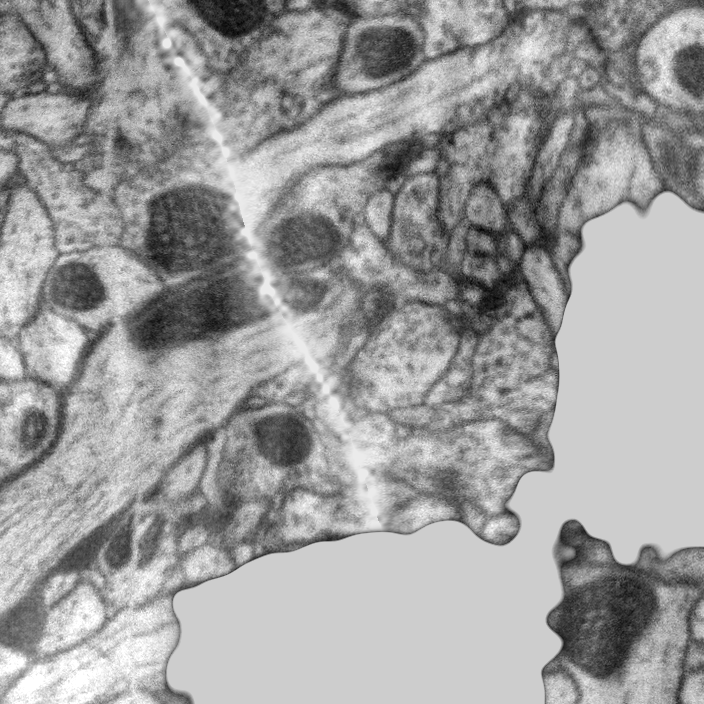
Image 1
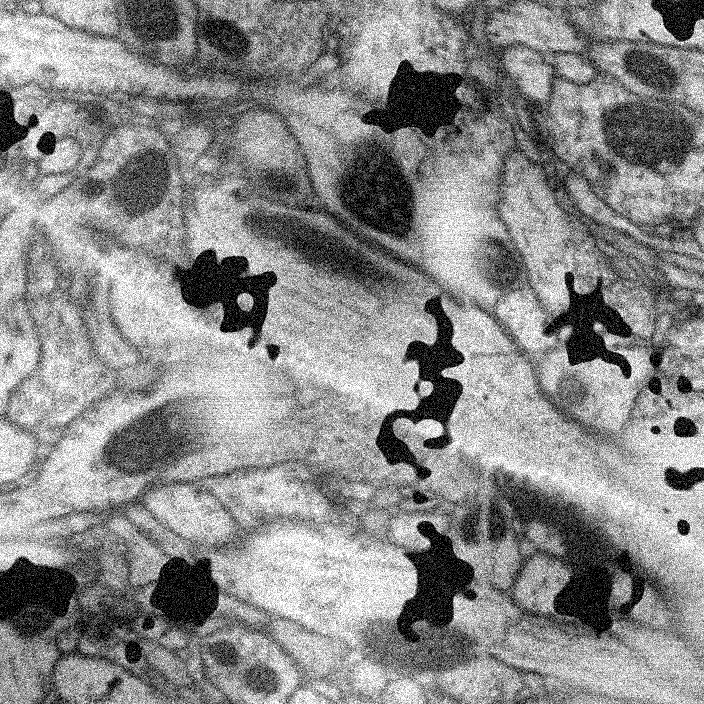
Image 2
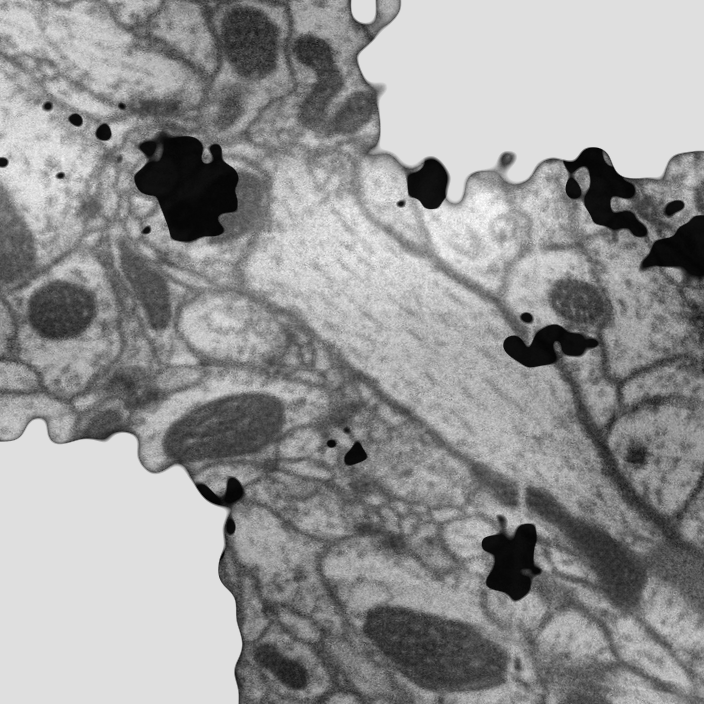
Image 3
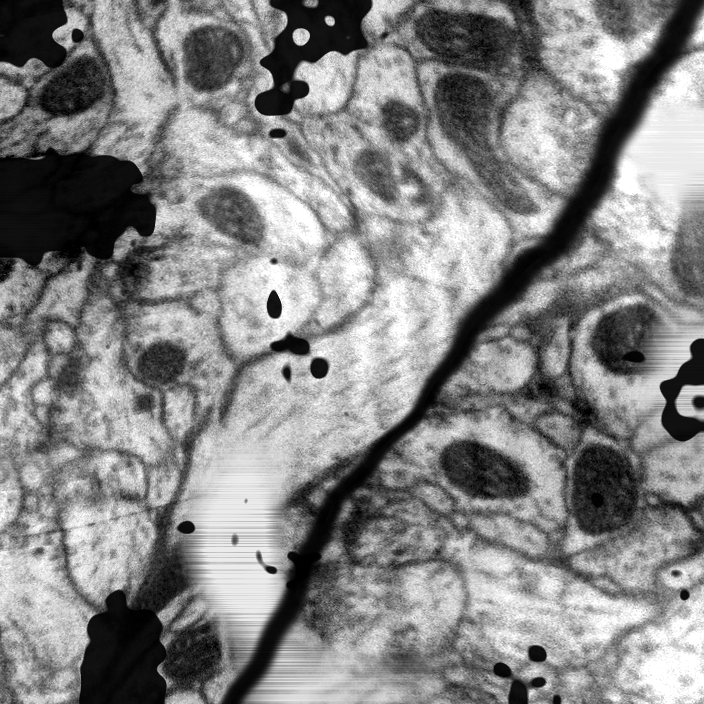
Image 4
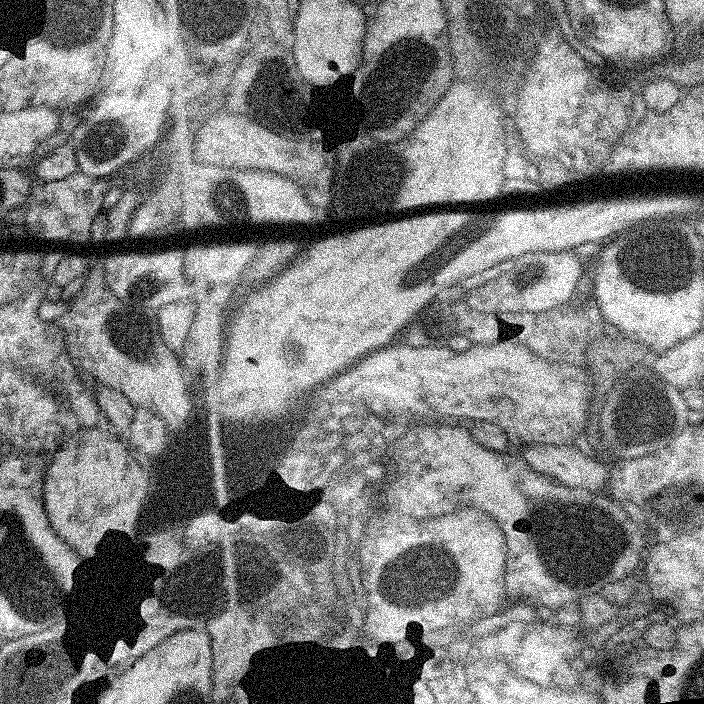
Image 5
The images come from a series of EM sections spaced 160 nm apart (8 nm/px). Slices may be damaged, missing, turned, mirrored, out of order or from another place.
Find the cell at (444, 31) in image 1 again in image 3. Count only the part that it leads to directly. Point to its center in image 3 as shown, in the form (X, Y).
(181, 23)

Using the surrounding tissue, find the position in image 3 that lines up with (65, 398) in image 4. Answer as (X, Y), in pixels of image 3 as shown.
(692, 330)

